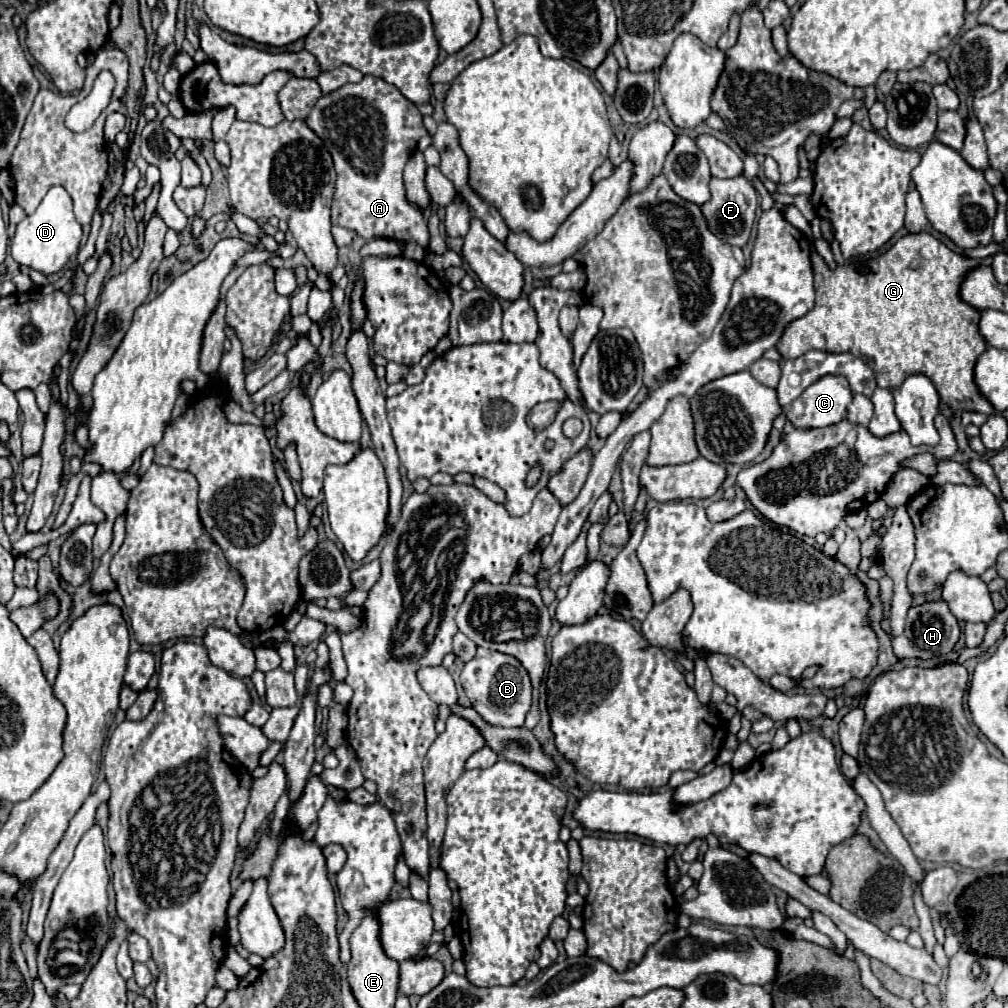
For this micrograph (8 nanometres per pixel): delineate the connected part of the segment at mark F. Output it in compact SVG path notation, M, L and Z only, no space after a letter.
M741 174L735 178L711 178L709 182L711 190L711 200L701 206L703 216L707 218L709 230L723 242L729 242L731 246L743 248L749 240L753 222L755 222L755 212L757 212L757 192L751 186L751 182Z

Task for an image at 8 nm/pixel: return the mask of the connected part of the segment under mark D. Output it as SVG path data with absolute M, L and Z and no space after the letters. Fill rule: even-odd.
M53 186L41 200L39 208L17 224L17 232L11 240L11 254L21 266L29 266L41 274L53 274L65 268L71 256L77 254L81 242L81 226L73 214L73 202L67 190Z

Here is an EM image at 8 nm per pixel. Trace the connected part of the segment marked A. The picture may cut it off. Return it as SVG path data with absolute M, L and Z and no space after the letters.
M363 76L363 80L357 84L347 84L339 90L333 90L331 94L323 94L313 106L311 114L305 118L305 122L327 146L337 172L335 194L331 202L331 224L355 230L365 240L383 236L395 242L415 242L425 248L429 244L427 222L421 210L413 208L407 202L403 188L403 168L409 156L417 150L419 138L427 134L417 106L385 80Z

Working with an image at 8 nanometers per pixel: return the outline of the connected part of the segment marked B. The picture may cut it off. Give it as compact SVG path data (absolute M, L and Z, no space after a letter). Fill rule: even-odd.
M477 648L473 660L463 666L461 684L471 706L493 726L515 728L523 726L525 716L531 708L531 680L523 664L509 654L501 654L497 650Z

